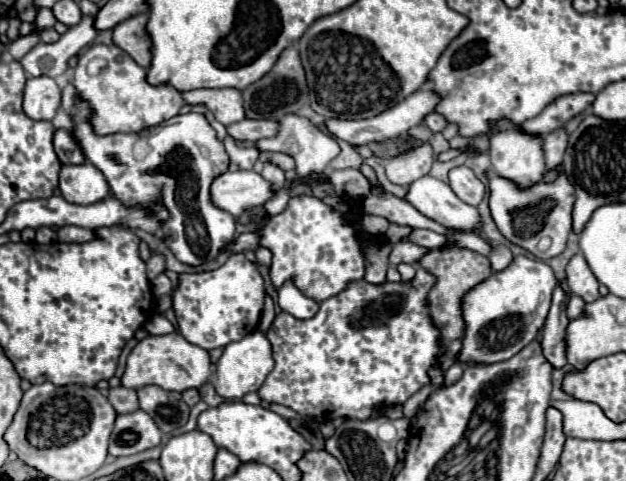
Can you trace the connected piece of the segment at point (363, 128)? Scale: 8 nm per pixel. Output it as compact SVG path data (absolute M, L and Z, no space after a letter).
M421 88L417 92L413 92L411 96L407 96L405 100L401 100L399 104L395 104L393 108L373 116L373 118L365 118L365 120L341 120L341 118L329 118L325 120L327 130L335 136L341 138L353 146L361 146L361 144L375 144L375 142L383 142L383 140L391 140L391 138L399 138L401 134L405 134L409 128L421 124L425 120L427 114L431 114L435 110L435 106L441 102L441 96L433 90L433 88Z

